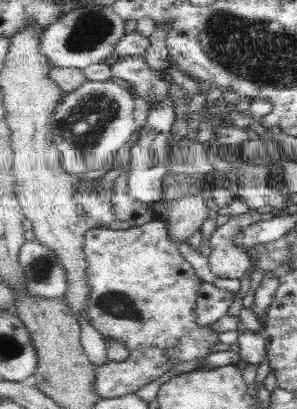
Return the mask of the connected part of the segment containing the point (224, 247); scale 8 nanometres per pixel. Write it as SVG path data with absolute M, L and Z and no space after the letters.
M246 208L246 214L228 220L211 236L209 266L217 279L240 280L249 269L249 257L235 248L233 241L241 231L259 222L260 215L258 210Z

